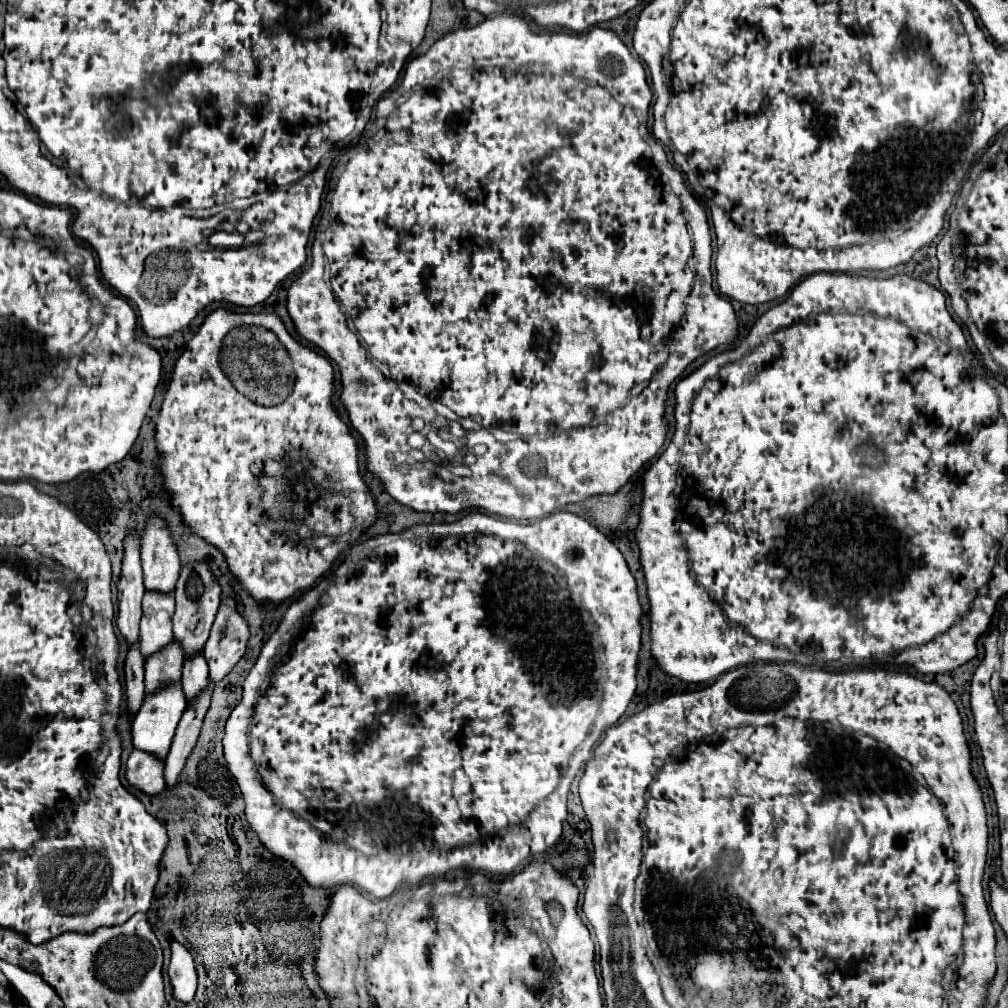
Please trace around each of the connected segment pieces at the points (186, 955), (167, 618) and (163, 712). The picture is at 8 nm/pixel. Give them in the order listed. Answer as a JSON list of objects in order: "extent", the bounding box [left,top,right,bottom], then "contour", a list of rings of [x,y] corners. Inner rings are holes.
[{"extent":[168,941,198,1003],"contour":[[[178,941],[172,943],[172,959],[170,959],[168,975],[174,987],[174,997],[184,1003],[192,1001],[198,985],[196,961],[194,961],[194,955]]]},{"extent":[140,593,174,657],"contour":[[[144,593],[142,597],[142,621],[140,621],[140,649],[148,657],[172,641],[172,615],[174,615],[174,593]]]},{"extent":[132,685,186,759],"contour":[[[168,685],[168,689],[156,689],[156,693],[144,695],[132,729],[134,747],[164,759],[184,709],[186,697],[180,685]]]}]

